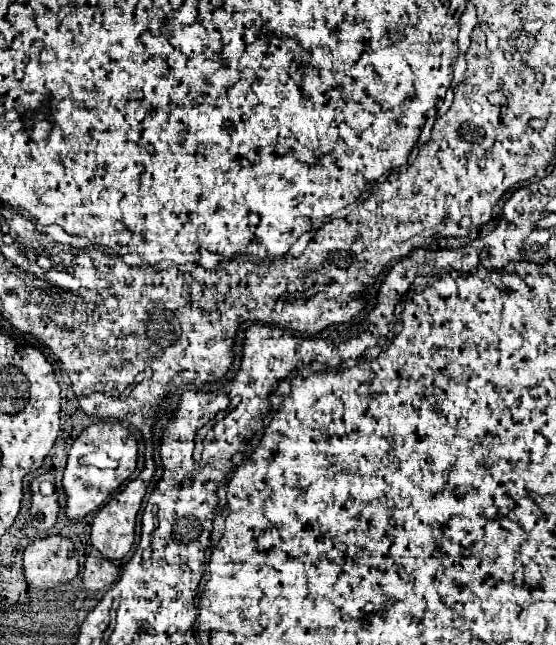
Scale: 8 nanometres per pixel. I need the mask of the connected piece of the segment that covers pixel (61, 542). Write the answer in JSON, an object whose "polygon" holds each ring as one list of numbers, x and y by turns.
{"polygon":[[47,536,27,546,23,572,31,588,49,590,71,582,79,572,75,546,63,536]]}

